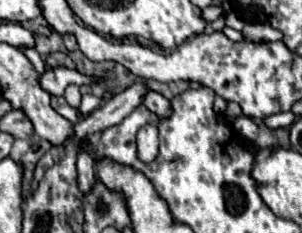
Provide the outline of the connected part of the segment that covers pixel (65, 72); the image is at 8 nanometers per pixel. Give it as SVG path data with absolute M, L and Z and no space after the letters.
M54 66L40 74L40 88L46 90L50 95L62 96L68 84L92 84L94 78L80 74L78 70L66 68L66 66Z

